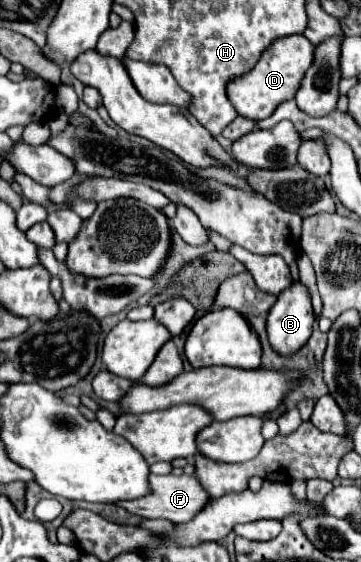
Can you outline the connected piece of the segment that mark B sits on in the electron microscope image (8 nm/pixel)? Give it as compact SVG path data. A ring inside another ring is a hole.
M293 282L289 290L277 296L277 304L267 316L267 334L273 350L279 354L299 350L309 340L313 322L311 294L301 282Z

